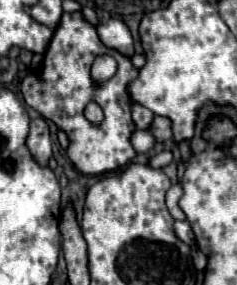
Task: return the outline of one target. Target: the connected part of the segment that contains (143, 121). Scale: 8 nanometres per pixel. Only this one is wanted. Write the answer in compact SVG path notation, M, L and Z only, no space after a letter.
M133 104L133 122L135 122L137 130L147 130L151 126L151 120L153 120L151 110L147 110L141 104Z

